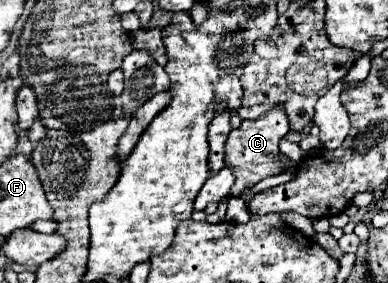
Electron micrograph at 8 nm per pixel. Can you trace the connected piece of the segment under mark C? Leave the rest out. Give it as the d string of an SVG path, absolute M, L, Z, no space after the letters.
M276 106L276 108L270 108L264 116L256 118L256 120L242 120L240 128L230 132L228 142L226 142L226 166L236 170L236 182L232 186L232 196L242 194L244 188L260 182L266 176L282 172L282 168L276 160L276 156L280 154L278 142L282 136L288 134L288 130L290 130L288 116L284 112L284 108Z

